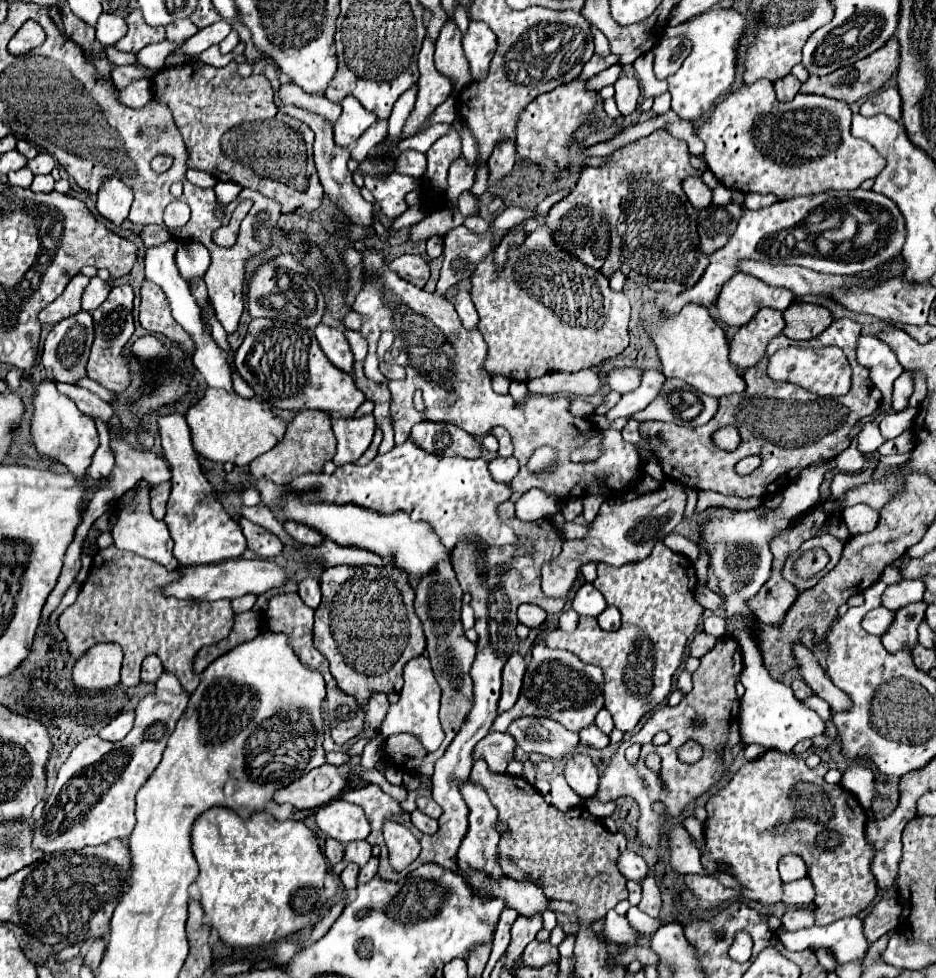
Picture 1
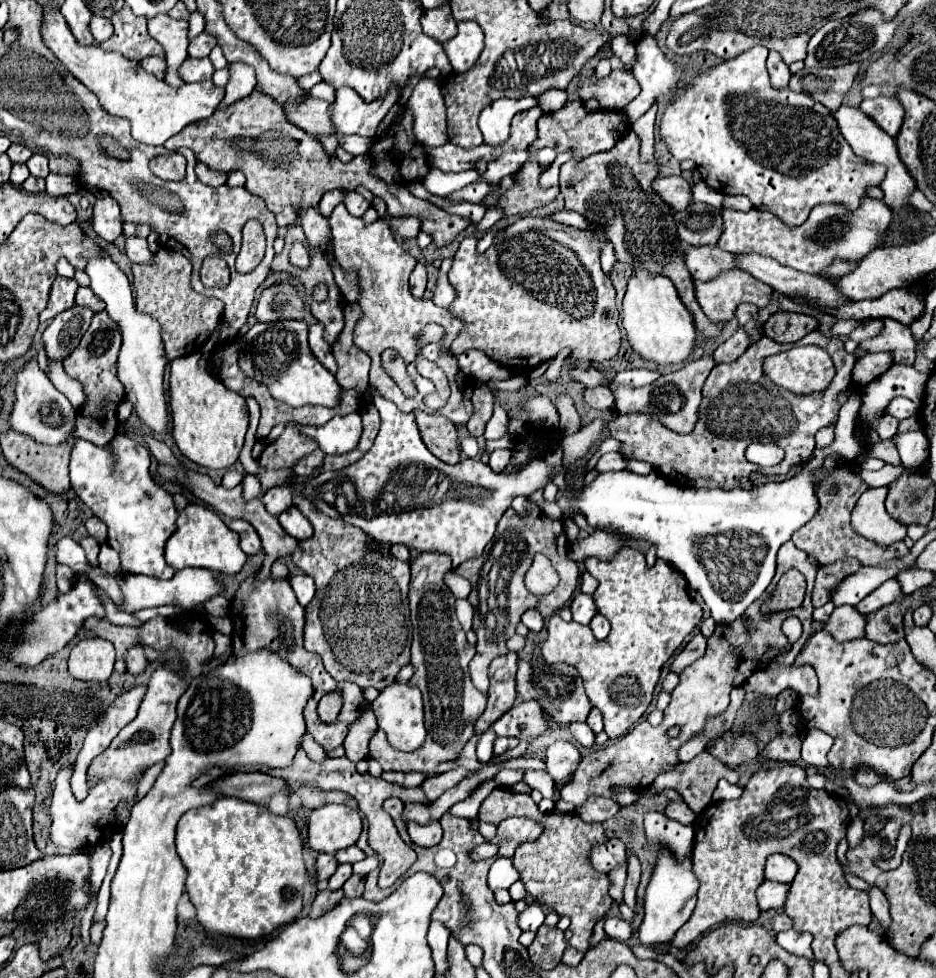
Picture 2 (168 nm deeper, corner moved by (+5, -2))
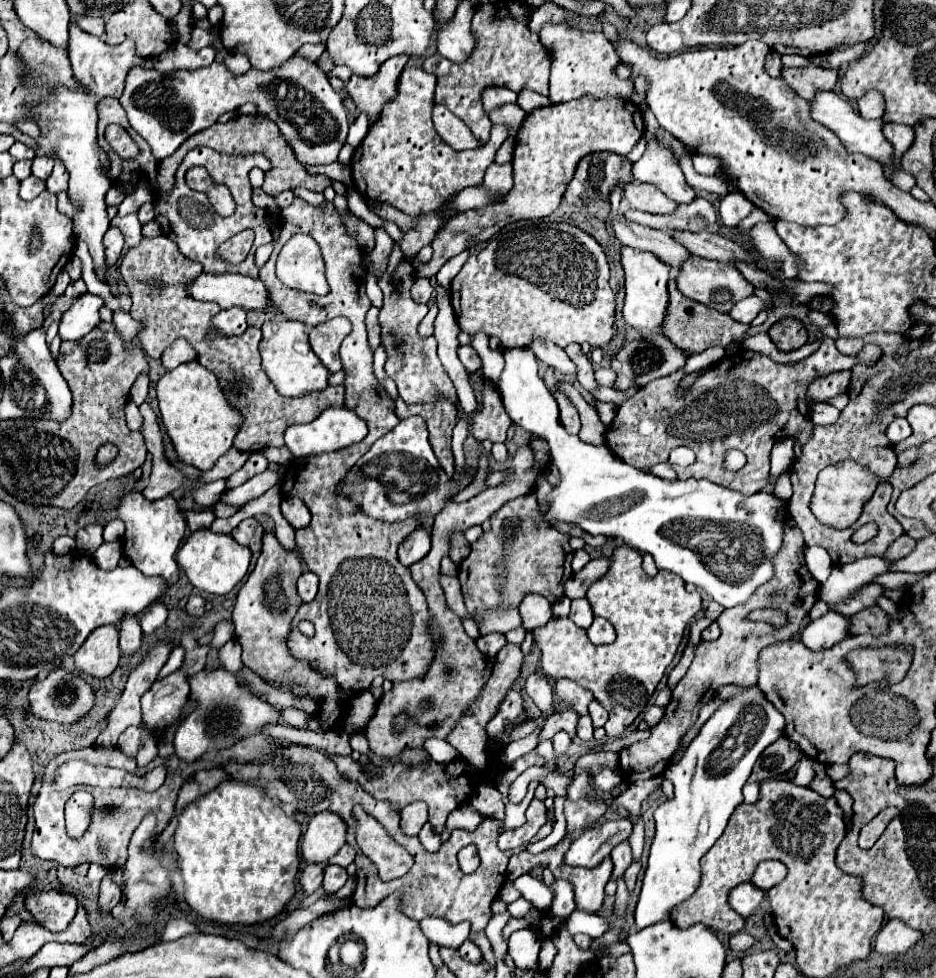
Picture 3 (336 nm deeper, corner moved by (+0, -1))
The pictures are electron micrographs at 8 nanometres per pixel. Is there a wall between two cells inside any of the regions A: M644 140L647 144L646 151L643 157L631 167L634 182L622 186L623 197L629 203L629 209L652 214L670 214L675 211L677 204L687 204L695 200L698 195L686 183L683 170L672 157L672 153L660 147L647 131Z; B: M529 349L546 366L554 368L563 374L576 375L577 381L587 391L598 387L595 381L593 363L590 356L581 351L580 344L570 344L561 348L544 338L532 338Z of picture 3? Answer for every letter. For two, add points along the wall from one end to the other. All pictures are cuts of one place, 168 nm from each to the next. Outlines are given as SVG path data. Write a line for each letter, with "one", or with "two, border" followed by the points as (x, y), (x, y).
A: two, border (634, 182), (654, 184), (677, 203)
B: two, border (564, 348), (575, 364), (576, 374)

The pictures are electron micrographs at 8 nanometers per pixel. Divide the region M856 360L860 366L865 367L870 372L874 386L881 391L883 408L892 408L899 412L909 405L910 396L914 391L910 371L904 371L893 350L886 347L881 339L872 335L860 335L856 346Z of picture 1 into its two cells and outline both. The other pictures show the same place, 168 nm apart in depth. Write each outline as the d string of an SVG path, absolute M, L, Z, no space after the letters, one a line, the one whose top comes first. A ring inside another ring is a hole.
M860 335L856 346L856 360L870 372L871 380L882 395L883 408L891 408L892 388L904 371L893 350L872 335Z
M903 371L901 376L897 377L892 388L891 408L896 412L903 410L909 405L910 396L913 394L913 379L910 371Z

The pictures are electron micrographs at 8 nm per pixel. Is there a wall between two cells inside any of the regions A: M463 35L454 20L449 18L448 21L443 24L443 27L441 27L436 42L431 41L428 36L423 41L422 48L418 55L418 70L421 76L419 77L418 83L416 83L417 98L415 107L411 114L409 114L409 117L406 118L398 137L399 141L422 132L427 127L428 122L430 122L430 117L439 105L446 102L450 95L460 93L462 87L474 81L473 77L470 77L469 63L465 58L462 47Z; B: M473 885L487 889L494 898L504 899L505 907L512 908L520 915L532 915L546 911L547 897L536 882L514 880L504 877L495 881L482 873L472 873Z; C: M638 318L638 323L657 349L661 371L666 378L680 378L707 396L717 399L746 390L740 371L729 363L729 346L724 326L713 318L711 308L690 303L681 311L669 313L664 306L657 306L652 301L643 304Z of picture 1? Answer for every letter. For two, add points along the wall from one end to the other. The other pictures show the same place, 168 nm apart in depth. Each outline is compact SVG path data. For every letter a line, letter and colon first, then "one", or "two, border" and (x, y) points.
A: two, border (435, 42), (433, 52), (434, 65), (452, 82), (454, 93)
B: one
C: one

